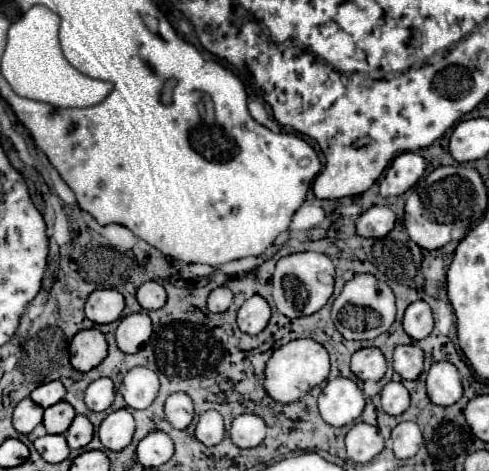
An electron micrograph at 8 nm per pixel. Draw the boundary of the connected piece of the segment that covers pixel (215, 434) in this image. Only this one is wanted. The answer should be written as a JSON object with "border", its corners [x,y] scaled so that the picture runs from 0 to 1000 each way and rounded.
{"border":[[[421,873],[401,902],[401,932],[425,949],[446,945],[458,932],[458,894],[446,873]]]}

